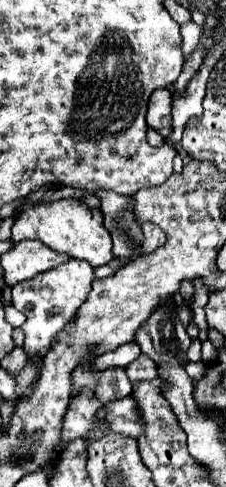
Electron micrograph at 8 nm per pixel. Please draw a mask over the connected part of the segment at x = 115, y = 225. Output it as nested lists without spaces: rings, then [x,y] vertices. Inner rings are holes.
[[[98,192],[96,196],[102,200],[100,210],[104,214],[104,224],[110,228],[114,240],[114,258],[138,256],[138,248],[142,246],[142,230],[134,224],[134,218],[126,216],[126,210],[130,210],[130,198],[114,192]]]

